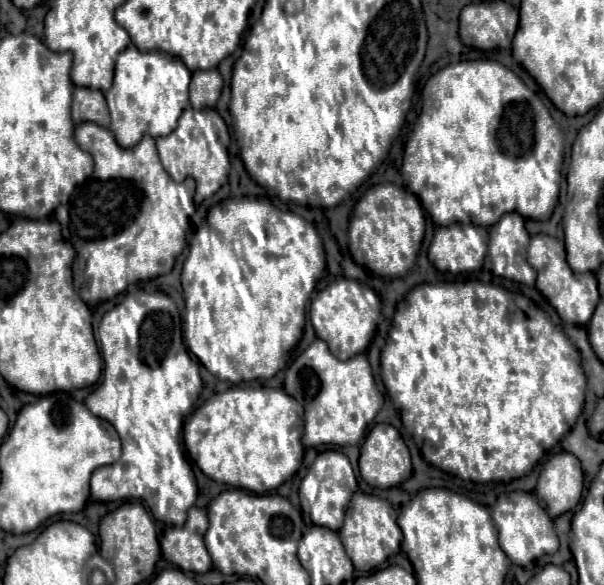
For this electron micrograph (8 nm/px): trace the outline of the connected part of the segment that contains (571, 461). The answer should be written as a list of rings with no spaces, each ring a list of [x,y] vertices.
[[[558,452],[544,462],[534,494],[544,504],[546,512],[550,512],[552,518],[558,518],[576,508],[582,496],[582,484],[580,460],[570,452]]]

